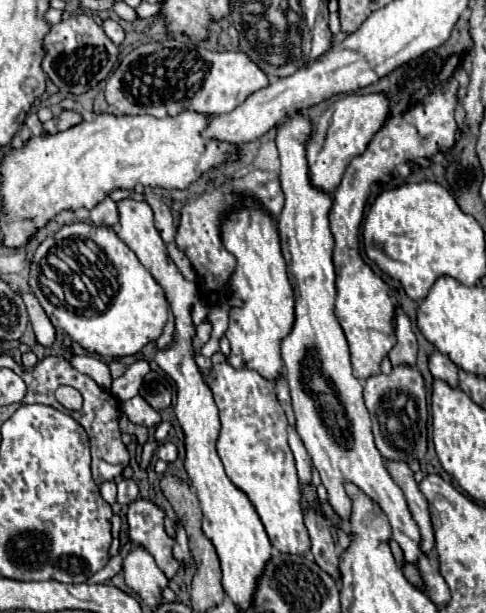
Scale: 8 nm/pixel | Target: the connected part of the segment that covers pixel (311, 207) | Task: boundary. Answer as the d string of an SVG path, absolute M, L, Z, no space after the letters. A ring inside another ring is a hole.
M294 113L278 123L276 147L280 151L280 181L286 195L282 213L278 215L278 231L282 241L282 255L290 285L294 289L294 325L282 339L280 351L284 361L286 379L290 385L292 409L296 415L296 431L316 465L322 485L328 491L328 501L334 511L348 521L352 503L344 491L344 483L352 481L366 495L370 495L388 515L392 525L392 539L404 551L404 575L408 581L424 591L416 559L420 557L420 531L400 487L384 471L384 459L376 451L368 411L362 399L362 385L352 375L350 351L344 331L334 315L334 237L328 225L328 213L332 207L332 195L316 189L310 179L306 161L306 143L312 137L312 121L306 115Z

